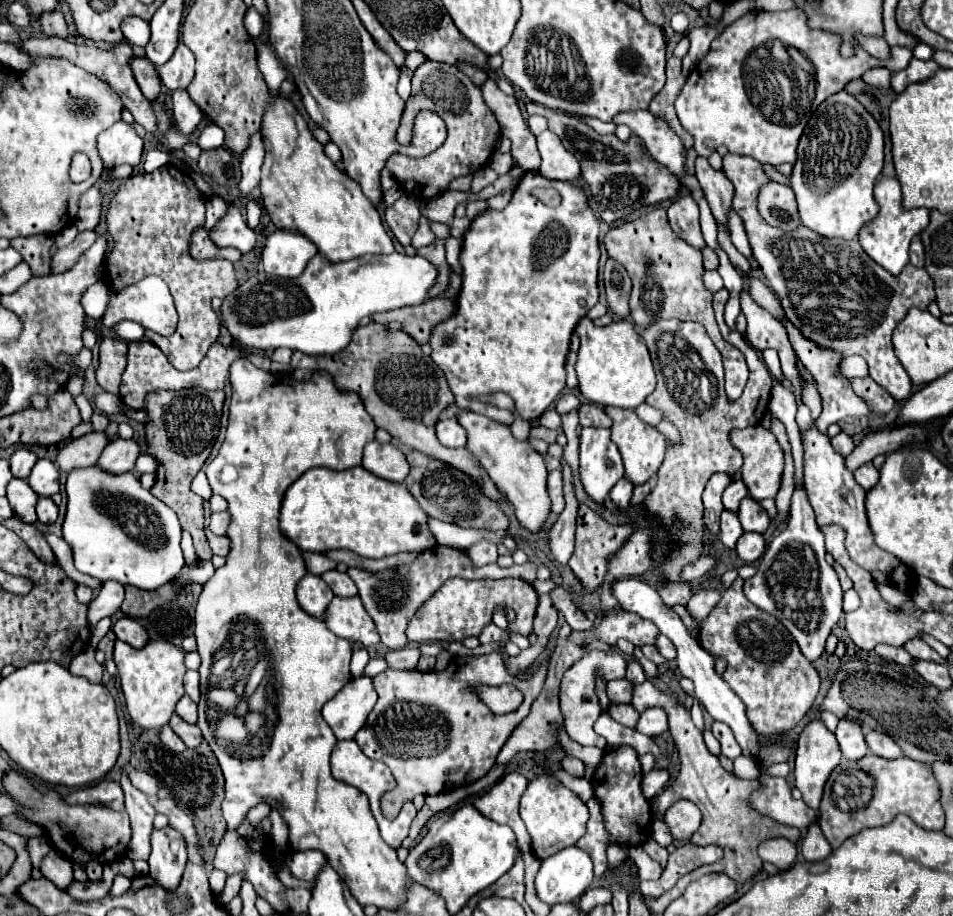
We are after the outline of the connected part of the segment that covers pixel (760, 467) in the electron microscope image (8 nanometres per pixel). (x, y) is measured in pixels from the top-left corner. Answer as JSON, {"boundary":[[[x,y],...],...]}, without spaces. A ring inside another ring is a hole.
{"boundary":[[[763,424],[749,426],[743,430],[731,430],[731,444],[743,454],[741,478],[749,488],[749,496],[757,502],[765,498],[775,498],[781,484],[781,474],[783,474],[783,450],[775,440],[775,436],[771,434],[771,430],[765,428]]]}

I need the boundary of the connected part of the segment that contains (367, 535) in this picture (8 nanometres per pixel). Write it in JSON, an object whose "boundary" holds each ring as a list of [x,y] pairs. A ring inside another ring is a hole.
{"boundary":[[[363,466],[349,470],[329,470],[329,468],[311,468],[297,482],[289,486],[281,504],[279,516],[281,534],[291,540],[299,550],[309,552],[327,552],[335,548],[351,550],[363,558],[385,558],[399,552],[423,552],[435,544],[433,534],[427,528],[427,514],[419,508],[417,500],[409,494],[403,484],[395,484],[383,478],[373,476]]]}

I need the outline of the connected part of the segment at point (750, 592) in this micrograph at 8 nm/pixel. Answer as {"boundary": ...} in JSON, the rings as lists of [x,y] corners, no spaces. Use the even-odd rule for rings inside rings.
{"boundary":[[[795,488],[787,526],[771,540],[757,566],[757,574],[745,580],[743,594],[759,610],[773,614],[791,632],[805,658],[813,662],[821,656],[831,628],[843,614],[843,590],[833,566],[829,566],[825,560],[823,536],[815,524],[813,508],[805,496],[805,490]]]}

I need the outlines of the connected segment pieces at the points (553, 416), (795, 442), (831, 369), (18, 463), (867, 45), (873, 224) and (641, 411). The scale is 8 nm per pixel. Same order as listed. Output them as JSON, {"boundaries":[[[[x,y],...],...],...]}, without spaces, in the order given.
{"boundaries":[[[[549,408],[543,416],[541,416],[541,424],[547,426],[547,428],[553,428],[553,430],[559,430],[561,428],[561,418],[557,414],[555,408]]],[[[773,384],[769,412],[773,416],[777,416],[787,428],[789,442],[791,442],[791,452],[793,452],[793,462],[795,462],[795,482],[799,486],[803,486],[803,444],[801,444],[799,426],[795,422],[797,404],[795,404],[793,392],[789,388],[785,388],[783,384]]],[[[783,316],[781,322],[783,322],[783,326],[785,326],[787,334],[789,334],[789,340],[791,340],[791,344],[793,344],[793,350],[795,350],[797,358],[801,360],[801,364],[805,366],[805,370],[811,372],[811,376],[815,378],[817,390],[819,390],[821,400],[823,400],[823,412],[821,412],[821,416],[815,420],[815,426],[817,426],[823,434],[827,434],[827,428],[829,428],[833,422],[839,422],[839,420],[843,420],[843,418],[847,418],[847,416],[869,416],[869,408],[865,406],[865,402],[861,402],[861,398],[855,396],[855,392],[851,390],[849,378],[845,378],[845,376],[839,372],[839,364],[841,364],[843,356],[841,356],[841,354],[833,354],[833,350],[825,350],[823,346],[817,346],[815,342],[809,342],[809,340],[797,330],[797,326],[791,326],[791,322],[789,322],[787,316]]],[[[17,448],[9,462],[11,462],[13,476],[21,478],[21,480],[27,480],[31,470],[33,470],[33,466],[35,466],[35,462],[37,462],[37,456],[27,448]]],[[[861,38],[863,50],[867,50],[871,56],[879,60],[889,60],[891,58],[891,48],[883,38]]],[[[879,176],[875,184],[875,202],[879,204],[879,214],[875,220],[865,224],[859,232],[859,244],[861,248],[887,272],[897,276],[909,262],[909,242],[915,234],[919,234],[929,224],[929,210],[917,208],[917,210],[903,210],[901,208],[901,186],[897,178]]],[[[641,404],[641,406],[637,406],[635,414],[637,414],[643,422],[647,422],[649,426],[657,426],[657,424],[663,420],[663,414],[661,414],[659,410],[651,408],[649,404]]]]}

